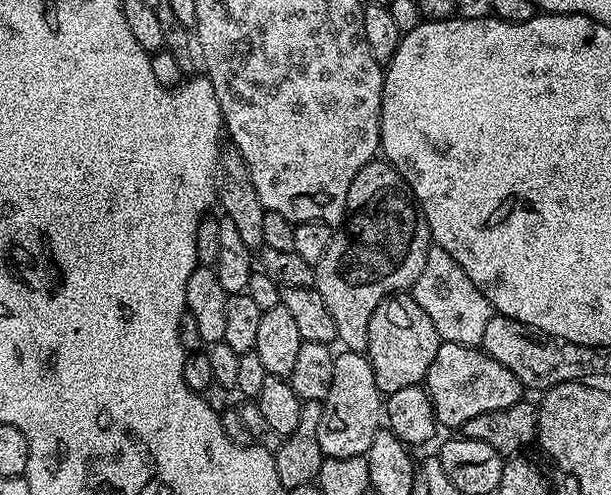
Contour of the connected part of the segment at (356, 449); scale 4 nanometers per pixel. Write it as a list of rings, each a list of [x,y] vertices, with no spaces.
[[[342,349],[340,353],[333,359],[335,373],[331,376],[331,392],[327,392],[321,408],[321,419],[317,429],[319,448],[327,458],[365,456],[371,448],[371,440],[375,440],[375,432],[383,426],[383,395],[375,384],[375,372],[364,353],[347,349]]]

